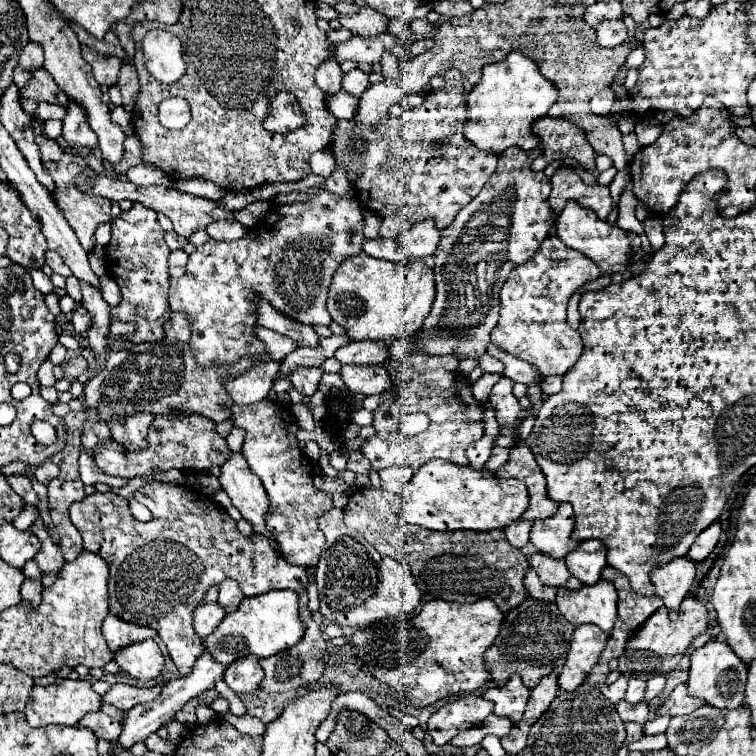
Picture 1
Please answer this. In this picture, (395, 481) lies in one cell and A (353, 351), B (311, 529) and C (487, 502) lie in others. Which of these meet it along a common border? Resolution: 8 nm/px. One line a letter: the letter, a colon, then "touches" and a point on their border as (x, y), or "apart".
A: apart
B: apart
C: touches (408, 482)

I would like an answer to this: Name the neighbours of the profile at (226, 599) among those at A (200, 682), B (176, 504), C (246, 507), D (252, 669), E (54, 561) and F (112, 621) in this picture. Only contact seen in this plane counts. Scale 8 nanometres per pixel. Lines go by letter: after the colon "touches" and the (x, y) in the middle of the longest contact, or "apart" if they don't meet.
A: apart
B: touches (236, 583)
C: apart
D: apart
E: apart
F: apart

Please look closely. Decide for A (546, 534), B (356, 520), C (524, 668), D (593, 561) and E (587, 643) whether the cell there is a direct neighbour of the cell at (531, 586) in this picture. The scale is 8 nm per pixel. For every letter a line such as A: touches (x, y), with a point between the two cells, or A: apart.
A: apart
B: touches (523, 583)
C: touches (540, 598)
D: apart
E: apart

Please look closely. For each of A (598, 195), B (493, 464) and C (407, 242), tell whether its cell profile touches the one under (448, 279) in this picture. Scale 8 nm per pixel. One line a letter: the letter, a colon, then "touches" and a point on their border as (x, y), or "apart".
A: touches (549, 197)
B: apart
C: touches (438, 242)

